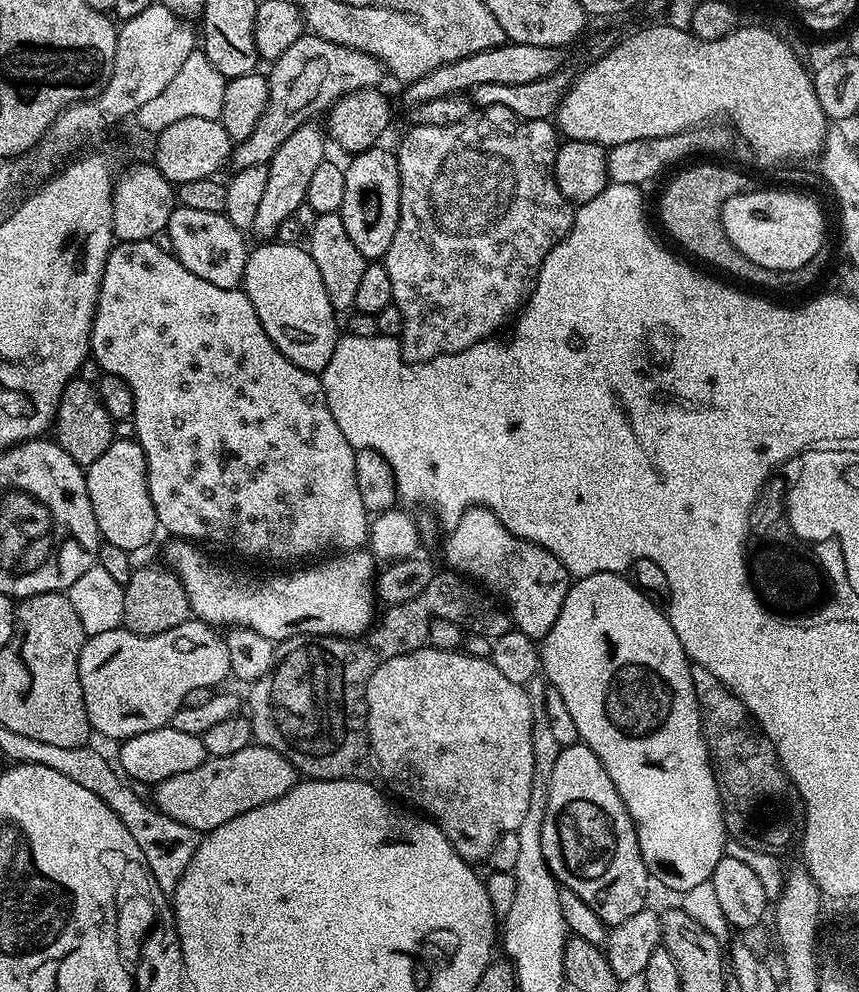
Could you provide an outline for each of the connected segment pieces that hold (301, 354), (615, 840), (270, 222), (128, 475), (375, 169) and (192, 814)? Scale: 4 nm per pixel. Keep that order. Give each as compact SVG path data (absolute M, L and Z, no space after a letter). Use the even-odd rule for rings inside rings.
M260 242L257 248L253 247L249 251L244 267L242 291L250 298L258 314L258 322L262 322L262 330L266 330L270 342L274 342L277 350L302 370L317 374L323 372L326 362L330 362L330 354L334 354L334 346L338 339L338 314L330 306L330 298L326 298L322 274L318 274L318 266L314 266L314 258L309 254L307 247L300 244Z
M583 742L561 747L558 762L554 762L554 770L548 775L548 801L542 822L542 850L548 863L548 869L563 887L574 890L598 918L602 918L605 926L620 924L632 914L646 908L644 899L648 896L650 873L644 865L640 853L640 843L636 837L636 824L630 818L618 790L614 790L614 782L610 782L610 774L598 762L594 750L590 750Z
M309 122L294 130L294 134L290 134L290 138L286 138L286 142L278 146L274 158L268 164L266 190L258 205L258 215L254 217L251 226L251 231L257 232L260 238L275 237L278 226L282 226L286 218L294 216L298 206L306 201L306 190L310 187L314 169L326 158L324 140L326 141L325 129L321 125L319 128L316 122Z
M134 438L113 439L106 454L87 465L86 490L90 494L90 506L94 506L94 518L103 543L113 544L124 552L136 552L146 547L152 535L158 532L154 502L148 489L146 454Z
M383 146L367 148L364 152L355 153L346 164L346 194L342 197L339 213L346 226L346 234L350 234L350 242L358 246L358 254L362 254L369 262L379 261L390 250L390 242L394 242L394 230L398 230L400 217L400 167L396 161L395 151L387 152Z
M255 742L247 744L235 754L225 756L209 756L194 770L186 774L174 774L174 778L166 778L161 784L155 785L155 807L162 814L174 818L174 822L182 822L182 826L190 826L198 834L207 834L214 831L218 826L230 822L230 818L238 818L238 814L246 814L246 810L254 810L254 806L262 806L266 802L274 802L282 798L298 782L298 773L295 766L278 750L270 750L266 746Z

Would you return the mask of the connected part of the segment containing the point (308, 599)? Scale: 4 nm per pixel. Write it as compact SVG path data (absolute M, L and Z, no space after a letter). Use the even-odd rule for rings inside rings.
M172 538L172 539L169 539L167 542L169 544L166 545L164 548L164 557L162 557L163 563L165 565L167 565L167 567L171 568L172 571L175 572L176 577L178 577L179 580L182 582L182 586L186 590L186 598L190 598L190 606L192 607L192 616L195 617L195 619L197 619L197 620L204 621L205 624L210 624L213 626L221 626L220 624L224 624L223 626L239 626L242 628L249 628L250 630L258 630L258 634L262 634L262 638L266 638L267 640L271 640L273 642L288 640L292 636L347 636L347 637L351 638L353 636L359 636L359 635L367 632L369 628L373 627L374 616L371 616L371 612L372 612L372 602L374 603L374 570L372 572L372 564L374 565L374 560L373 560L373 557L371 555L369 555L369 553L367 551L353 550L350 552L346 552L346 553L337 555L335 558L325 559L323 562L320 562L320 563L325 562L325 564L320 564L317 566L317 568L308 568L308 567L312 567L312 566L301 567L301 568L304 568L301 570L301 572L292 572L289 574L289 576L268 576L265 578L265 580L247 580L247 578L244 576L235 576L235 574L232 573L231 570L228 568L219 568L219 566L216 565L215 562L212 561L210 557L203 556L203 554L200 553L198 549L196 549L199 547L197 547L197 545L195 543L193 543L193 541L182 540L179 538Z

